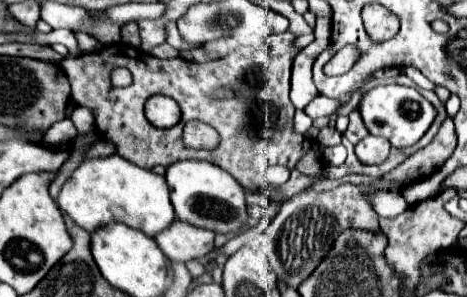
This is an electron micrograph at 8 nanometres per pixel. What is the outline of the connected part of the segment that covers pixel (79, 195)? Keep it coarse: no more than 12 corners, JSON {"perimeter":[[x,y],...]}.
{"perimeter":[[119,155],[85,159],[57,205],[93,231],[155,237],[175,219],[165,177]]}

